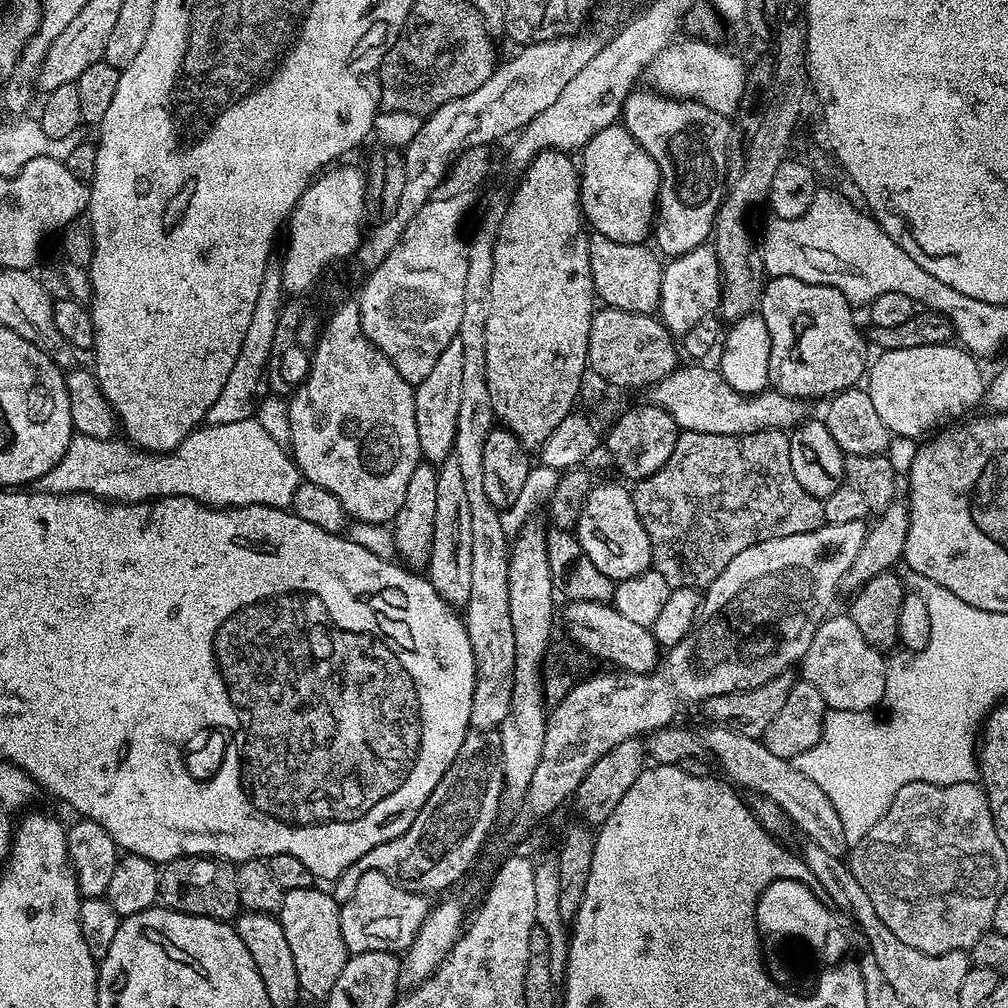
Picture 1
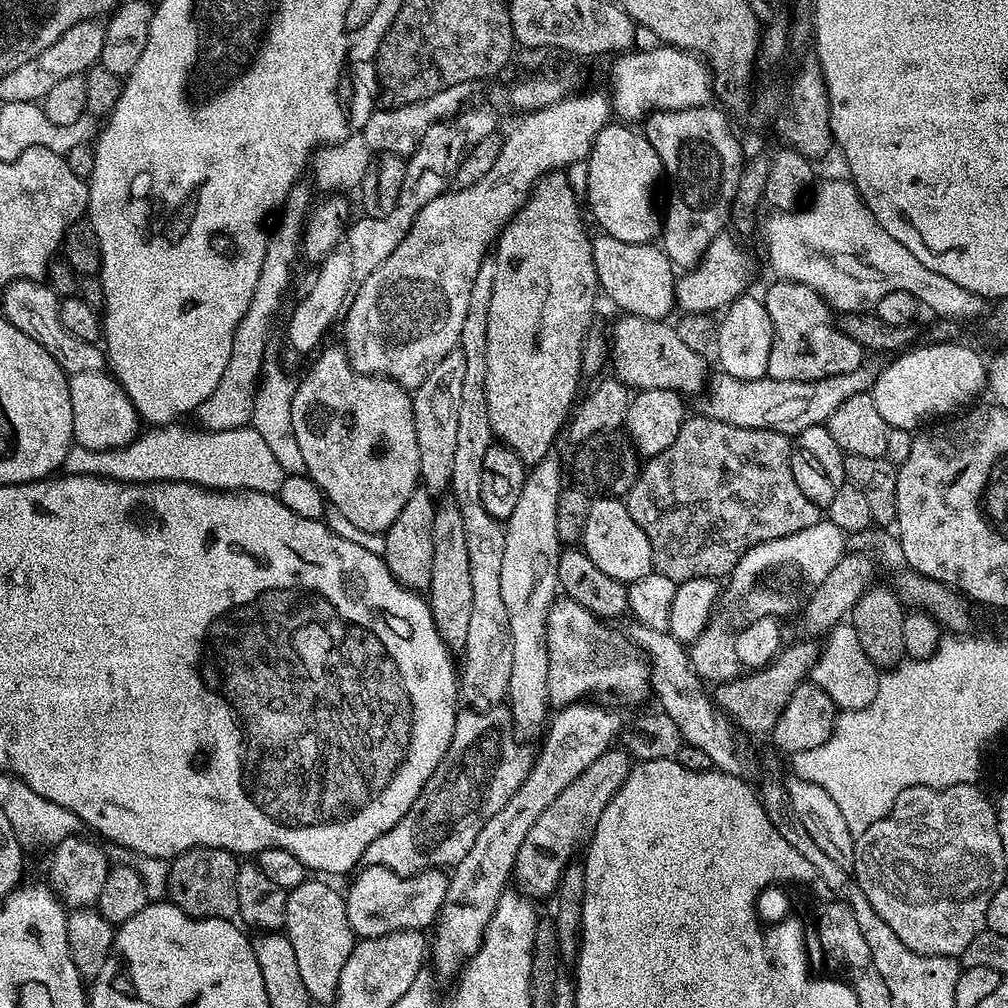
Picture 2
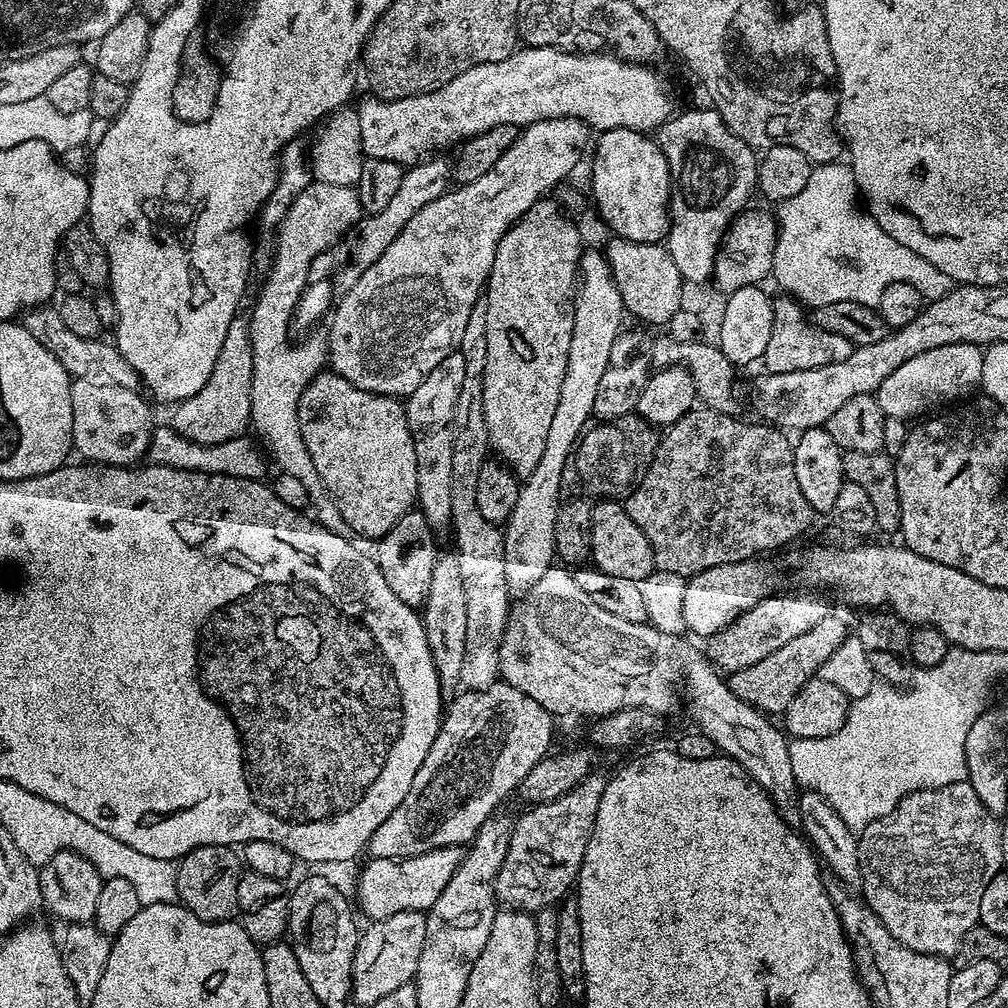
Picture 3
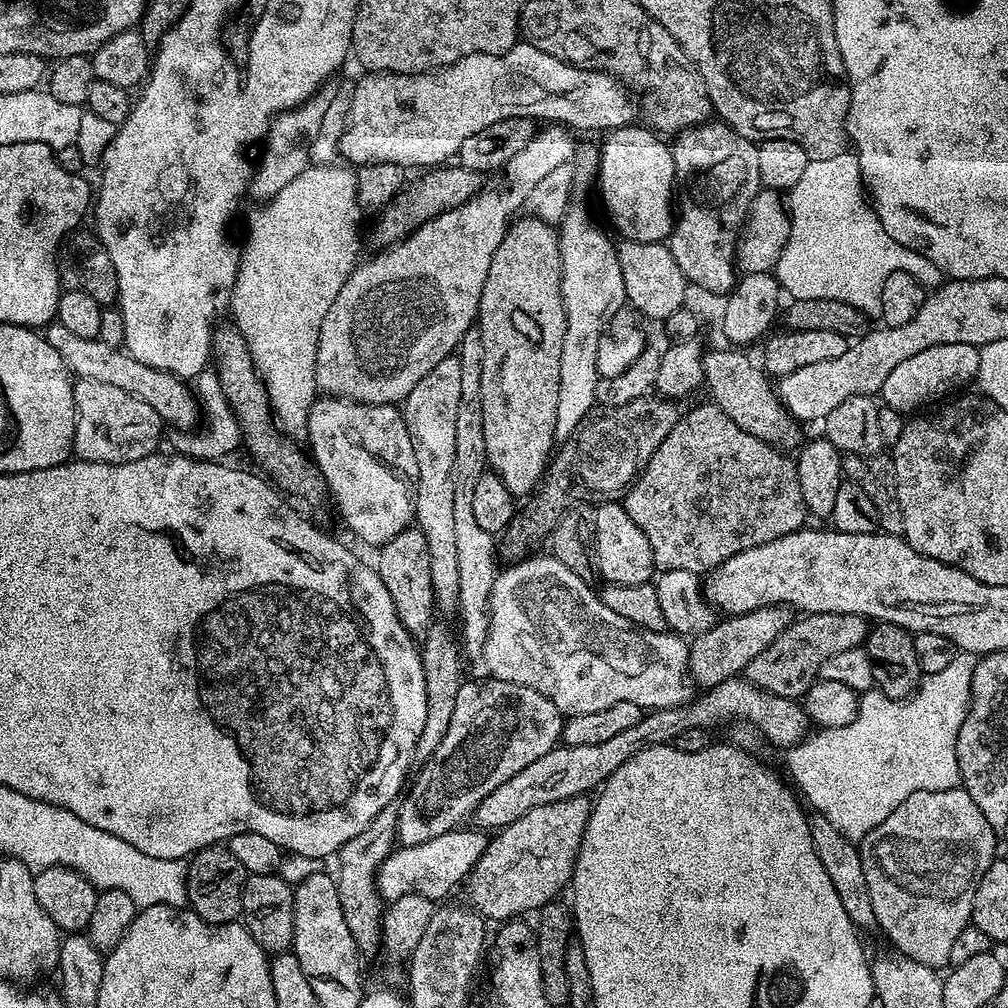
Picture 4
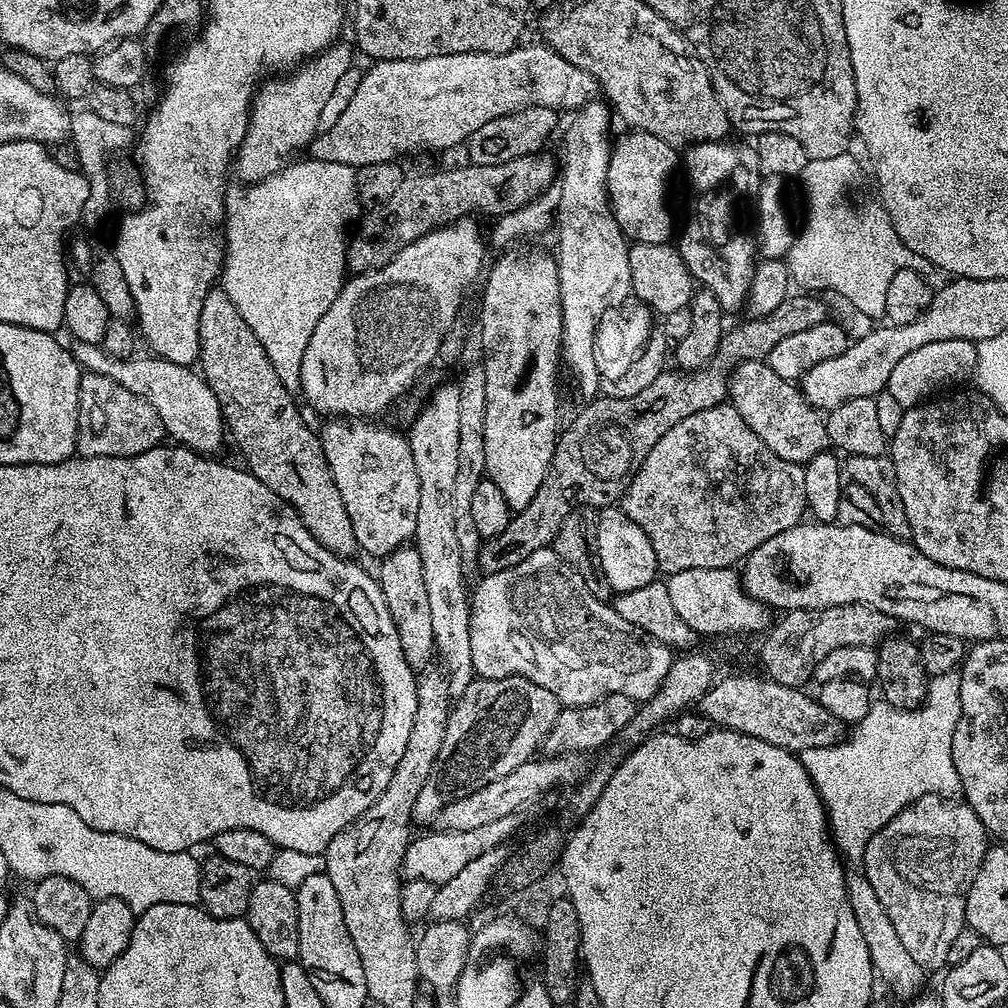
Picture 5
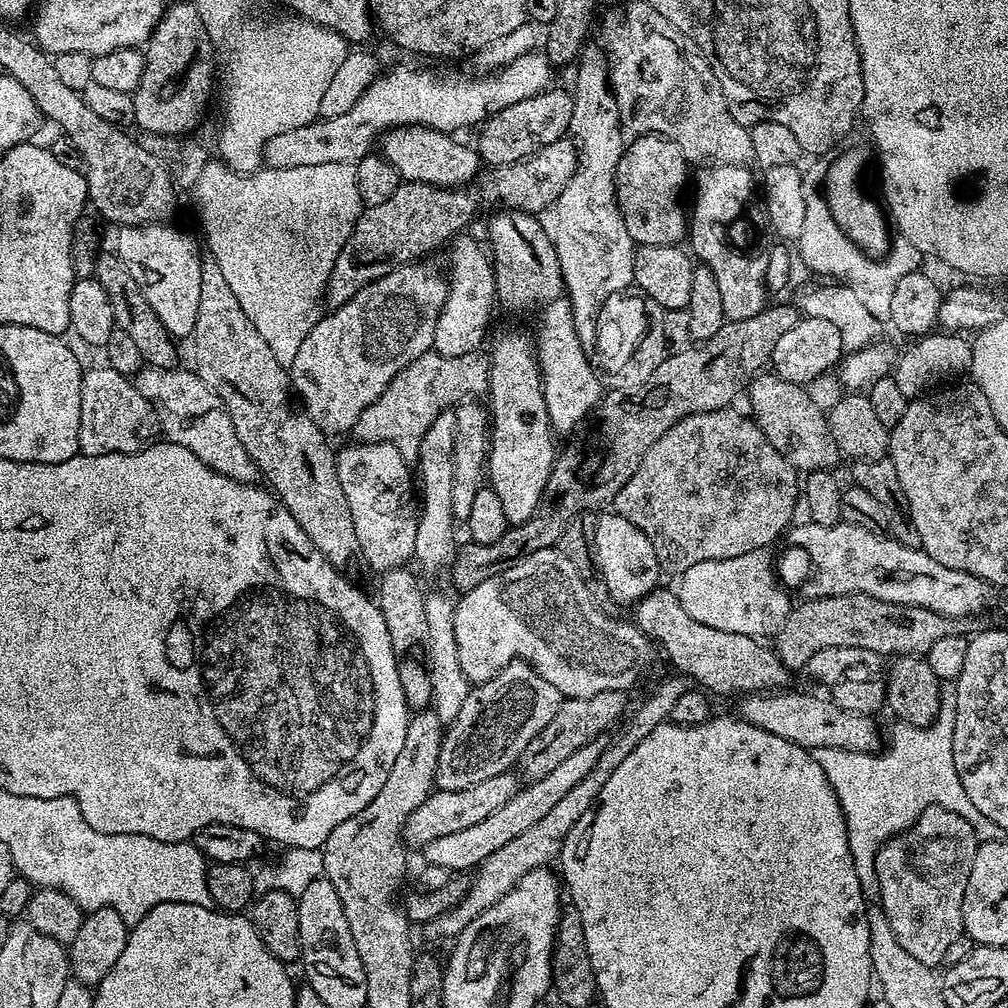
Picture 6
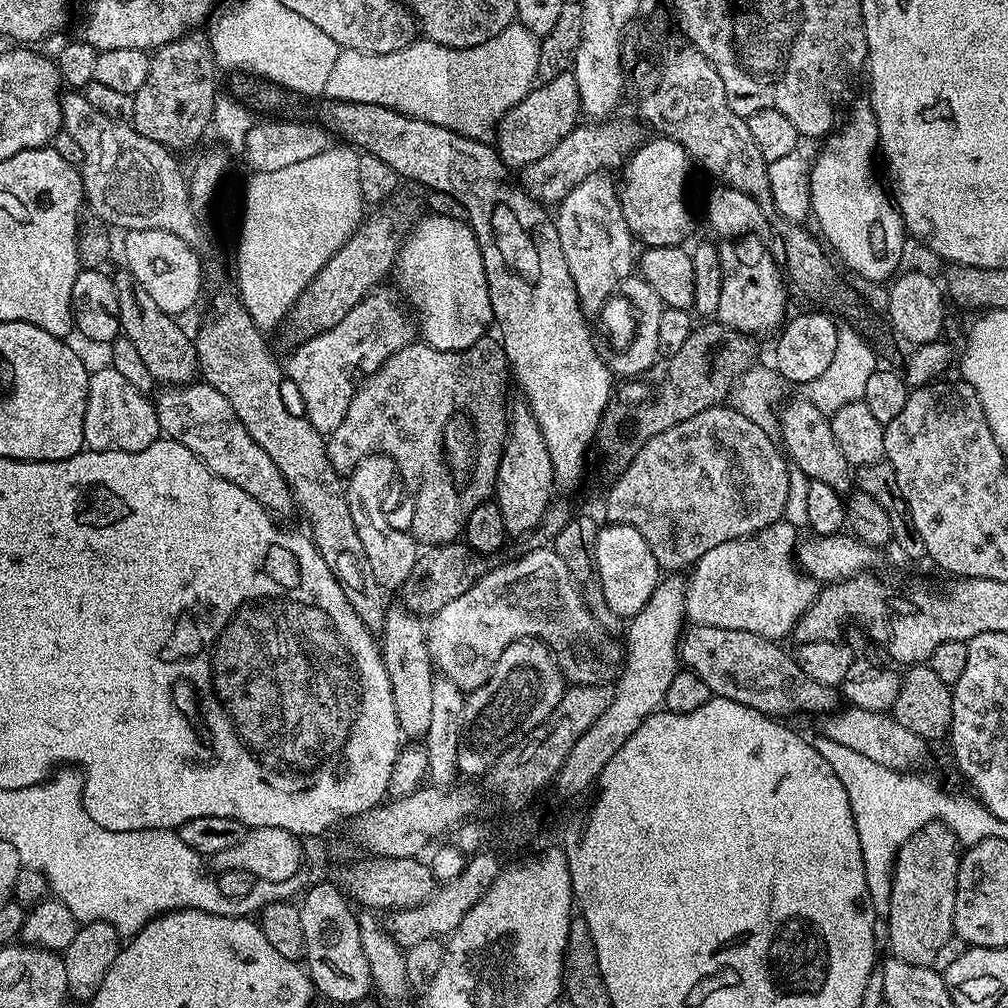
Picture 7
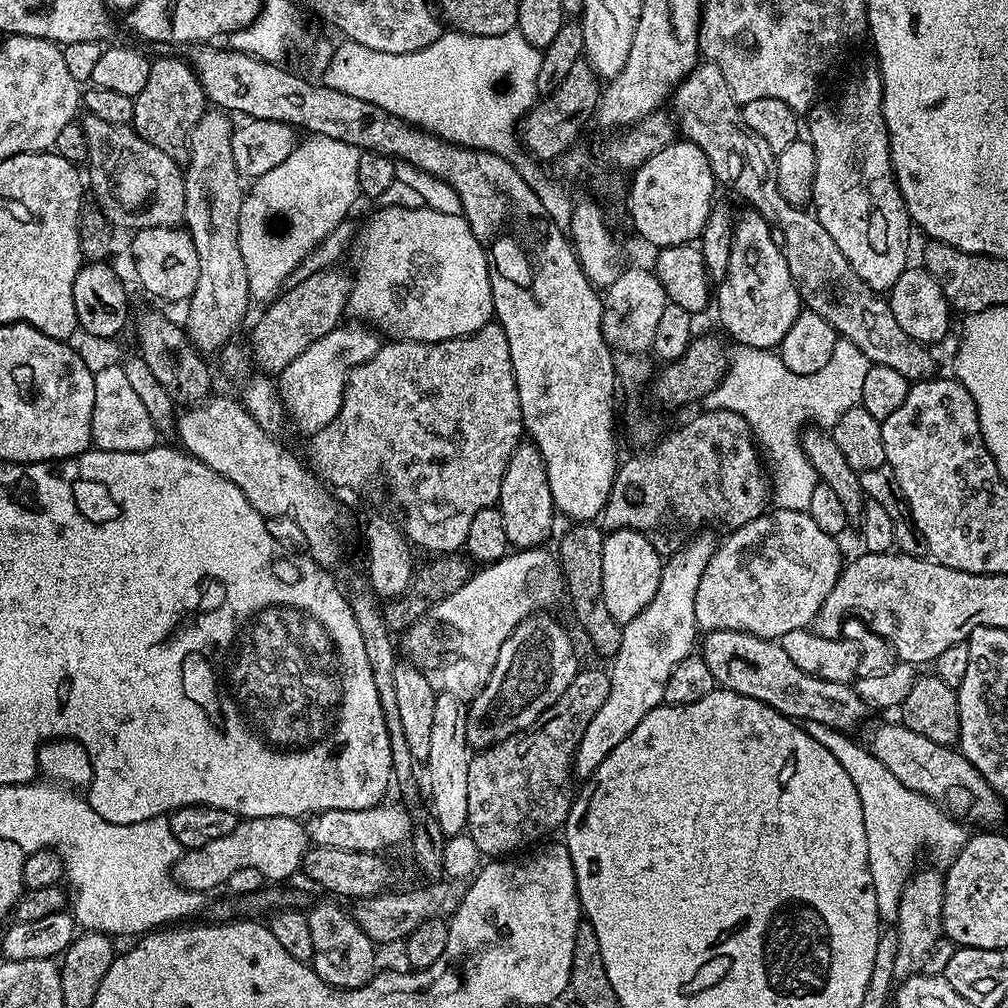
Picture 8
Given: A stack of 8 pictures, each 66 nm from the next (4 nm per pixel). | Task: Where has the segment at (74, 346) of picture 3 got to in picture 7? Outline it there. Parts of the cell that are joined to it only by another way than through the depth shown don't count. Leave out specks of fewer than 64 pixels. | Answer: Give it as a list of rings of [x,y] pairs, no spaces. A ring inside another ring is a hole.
[[[193,382],[183,386],[164,386],[159,391],[154,396],[156,417],[160,423],[161,433],[167,439],[178,440],[185,444],[195,456],[200,457],[201,462],[210,471],[226,478],[226,482],[234,482],[234,486],[246,490],[246,494],[253,496],[261,506],[273,513],[279,514],[279,512],[286,511],[288,507],[290,509],[293,507],[292,492],[288,489],[288,483],[282,478],[278,466],[274,466],[274,462],[270,462],[270,454],[266,454],[266,450],[262,450],[262,446],[253,442],[246,426],[242,426],[238,414],[234,414],[234,406],[230,406],[230,402],[226,402],[226,398],[222,394],[218,394],[218,390],[214,390],[214,386],[203,382]]]

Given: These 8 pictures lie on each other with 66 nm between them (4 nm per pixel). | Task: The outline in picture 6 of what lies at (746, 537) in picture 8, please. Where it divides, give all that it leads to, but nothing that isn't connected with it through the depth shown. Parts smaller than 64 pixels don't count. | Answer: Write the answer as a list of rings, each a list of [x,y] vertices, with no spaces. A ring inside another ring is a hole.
[[[759,548],[734,558],[698,562],[698,566],[690,566],[690,570],[679,577],[680,605],[690,618],[694,618],[694,622],[702,622],[702,626],[714,626],[714,630],[726,630],[730,634],[775,637],[792,612],[794,600],[780,583],[773,553],[772,556],[770,553],[768,548]]]

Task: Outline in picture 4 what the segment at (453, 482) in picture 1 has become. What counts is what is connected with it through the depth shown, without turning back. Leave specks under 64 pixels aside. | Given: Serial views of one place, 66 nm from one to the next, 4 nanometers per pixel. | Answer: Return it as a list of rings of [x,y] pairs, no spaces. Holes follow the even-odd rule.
[[[433,622],[422,637],[420,657],[422,668],[426,674],[426,726],[422,726],[422,734],[416,743],[415,759],[423,762],[438,750],[446,730],[450,730],[450,717],[454,715],[454,702],[458,702],[458,690],[462,683],[460,670],[460,654],[462,648],[458,643],[458,636],[451,632],[446,625]]]

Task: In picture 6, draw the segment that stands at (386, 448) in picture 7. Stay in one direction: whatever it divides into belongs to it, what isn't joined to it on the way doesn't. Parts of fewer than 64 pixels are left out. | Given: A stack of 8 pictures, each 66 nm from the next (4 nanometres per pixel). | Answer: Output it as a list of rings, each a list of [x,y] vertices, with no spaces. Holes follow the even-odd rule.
[[[435,350],[414,358],[412,362],[396,375],[382,390],[382,394],[358,418],[352,427],[351,435],[357,441],[366,444],[389,444],[402,454],[402,458],[412,462],[420,455],[422,438],[428,427],[449,406],[455,406],[462,400],[480,398],[488,390],[487,355],[480,356],[479,351],[443,356]]]

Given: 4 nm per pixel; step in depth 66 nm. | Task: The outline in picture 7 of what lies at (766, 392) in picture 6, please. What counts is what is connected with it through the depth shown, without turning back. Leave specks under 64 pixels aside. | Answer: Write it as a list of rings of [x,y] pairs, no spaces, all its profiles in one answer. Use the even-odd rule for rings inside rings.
[[[807,398],[792,400],[786,404],[778,412],[778,440],[795,471],[801,472],[809,480],[826,482],[826,486],[841,494],[851,493],[854,488],[854,466],[846,458],[846,454],[842,454],[838,442],[834,442],[831,419]]]

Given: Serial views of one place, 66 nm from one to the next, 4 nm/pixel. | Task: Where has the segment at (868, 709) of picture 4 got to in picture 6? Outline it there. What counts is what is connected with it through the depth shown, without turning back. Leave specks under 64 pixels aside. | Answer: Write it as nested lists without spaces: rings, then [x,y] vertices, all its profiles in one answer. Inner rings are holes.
[[[944,694],[940,697],[940,712],[933,724],[919,728],[903,722],[893,723],[892,737],[889,740],[887,737],[886,747],[879,754],[815,749],[818,766],[822,766],[844,815],[854,871],[858,873],[865,901],[875,901],[880,894],[876,877],[878,850],[891,836],[906,831],[927,808],[945,808],[966,818],[981,841],[1005,839],[1001,828],[994,826],[986,814],[974,810],[974,802],[966,798],[966,790],[962,790],[962,782],[958,782],[952,753],[955,713],[955,695]]]

